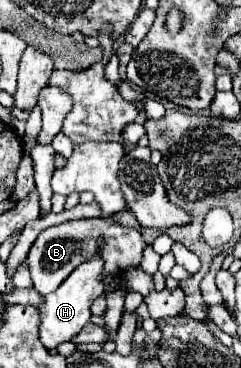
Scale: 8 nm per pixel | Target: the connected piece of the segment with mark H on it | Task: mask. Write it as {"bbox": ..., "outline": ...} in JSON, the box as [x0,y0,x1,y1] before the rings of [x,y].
{"bbox":[37,252,103,348],"outline":[[[97,252],[91,260],[79,264],[57,292],[43,296],[43,304],[37,308],[41,310],[41,342],[45,348],[57,348],[57,344],[69,342],[91,320],[91,304],[103,294],[103,264],[101,254]]]}

